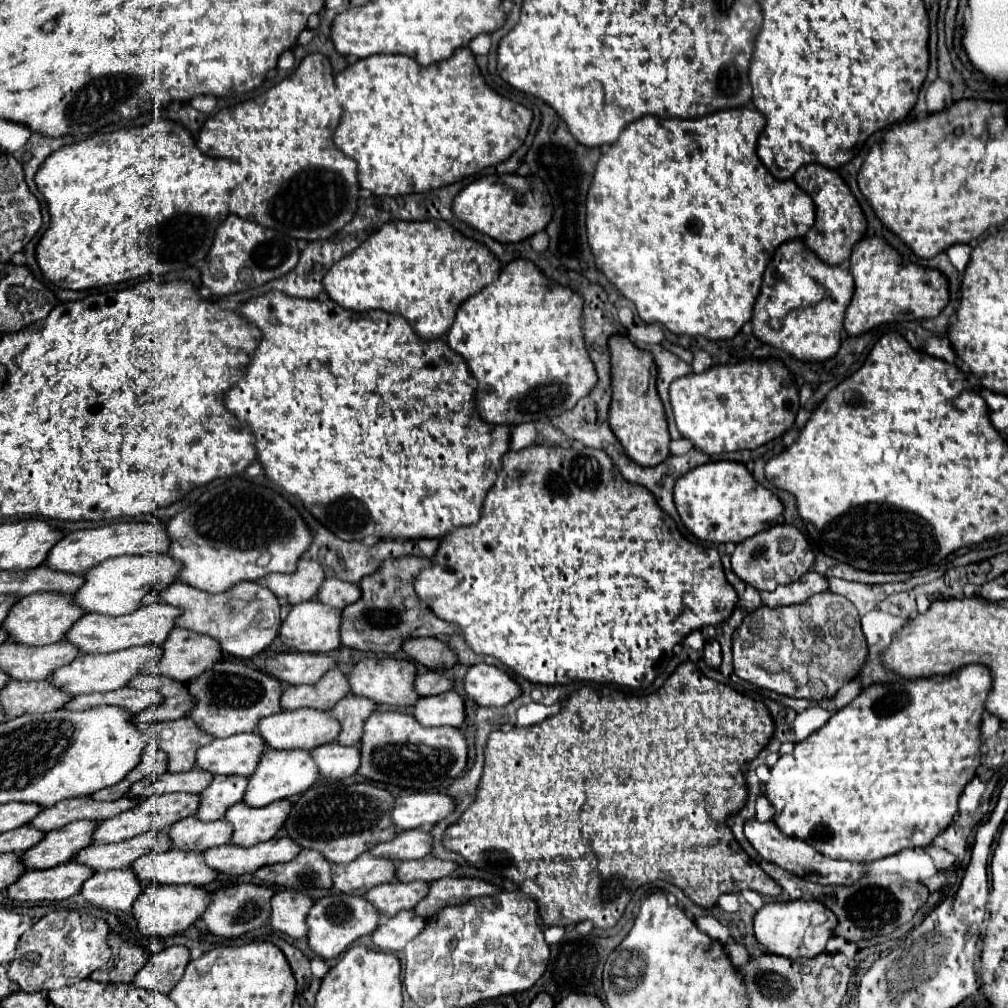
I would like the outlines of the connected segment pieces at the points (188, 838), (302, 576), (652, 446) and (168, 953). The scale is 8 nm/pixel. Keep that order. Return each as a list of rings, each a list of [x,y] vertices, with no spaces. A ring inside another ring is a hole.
[[[193,816],[179,820],[169,828],[169,838],[171,846],[177,850],[199,850],[199,848],[213,848],[213,846],[223,846],[231,838],[231,826],[225,820],[215,820],[215,822],[201,822]]]
[[[301,558],[297,562],[295,572],[291,574],[269,574],[263,578],[263,584],[283,602],[289,604],[299,604],[305,600],[311,600],[321,582],[325,580],[323,568],[309,558]]]
[[[615,334],[609,338],[609,354],[611,354],[611,404],[609,404],[609,426],[615,434],[617,442],[623,446],[625,456],[633,460],[639,466],[657,466],[669,456],[669,430],[667,420],[663,412],[663,404],[655,390],[655,372],[653,372],[653,384],[651,384],[651,356],[645,350],[635,348],[635,344],[621,334]]]
[[[171,946],[151,956],[149,962],[135,974],[133,984],[139,988],[169,994],[169,990],[181,980],[189,962],[189,950],[185,946]]]

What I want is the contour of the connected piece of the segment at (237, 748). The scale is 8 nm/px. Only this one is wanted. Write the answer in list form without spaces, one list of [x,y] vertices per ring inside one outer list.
[[[235,734],[199,748],[195,766],[211,774],[251,776],[263,748],[265,742],[259,734]]]

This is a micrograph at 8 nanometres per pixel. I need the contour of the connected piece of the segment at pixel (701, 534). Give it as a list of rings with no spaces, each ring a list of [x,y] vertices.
[[[729,460],[709,462],[683,474],[675,484],[673,500],[683,526],[699,540],[715,544],[739,544],[777,524],[783,512],[783,504],[767,488],[757,484],[743,464]]]

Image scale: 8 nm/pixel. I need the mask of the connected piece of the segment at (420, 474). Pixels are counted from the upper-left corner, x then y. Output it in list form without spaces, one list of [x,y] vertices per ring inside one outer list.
[[[267,292],[249,298],[241,304],[239,314],[261,330],[257,348],[249,354],[245,376],[225,392],[223,404],[233,412],[255,436],[257,462],[261,462],[265,476],[271,484],[279,486],[283,494],[301,500],[305,510],[313,514],[325,528],[329,528],[341,540],[363,540],[365,536],[377,538],[441,538],[459,526],[469,526],[479,520],[481,504],[487,490],[493,486],[503,454],[509,450],[509,426],[491,426],[475,412],[473,394],[477,388],[475,378],[469,374],[465,360],[447,348],[445,340],[423,340],[419,338],[405,318],[391,316],[383,310],[353,312],[345,310],[333,300],[301,300],[291,298],[283,292]]]

